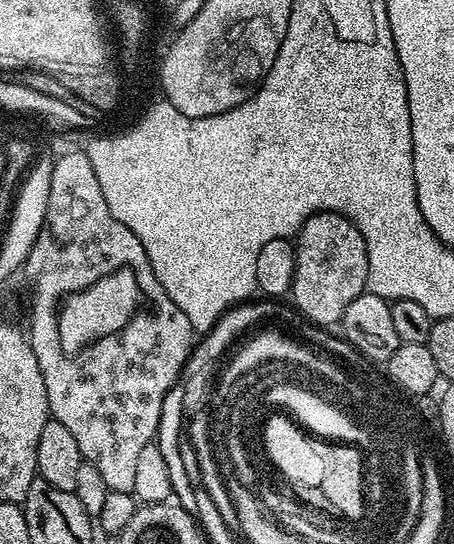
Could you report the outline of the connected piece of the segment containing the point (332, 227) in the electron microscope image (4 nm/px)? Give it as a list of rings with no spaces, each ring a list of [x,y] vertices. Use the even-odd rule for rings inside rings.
[[[315,212],[300,227],[294,243],[296,265],[290,300],[313,325],[339,325],[346,306],[368,287],[368,251],[358,226],[337,212]]]

